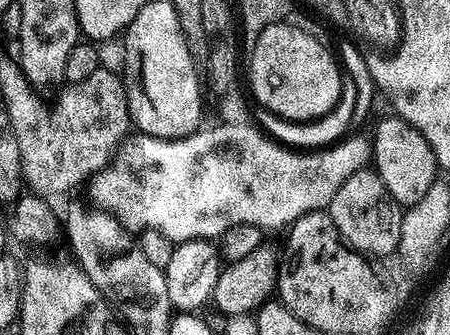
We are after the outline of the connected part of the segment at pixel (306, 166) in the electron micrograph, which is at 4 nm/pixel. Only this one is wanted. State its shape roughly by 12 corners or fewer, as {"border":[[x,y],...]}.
{"border":[[249,123],[126,138],[95,176],[130,233],[217,241],[325,211],[370,166]]}

